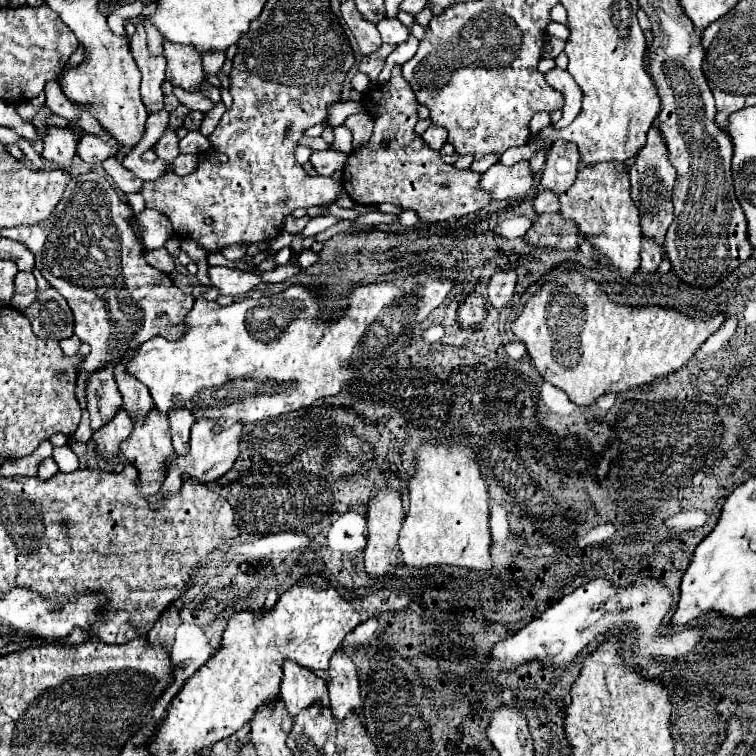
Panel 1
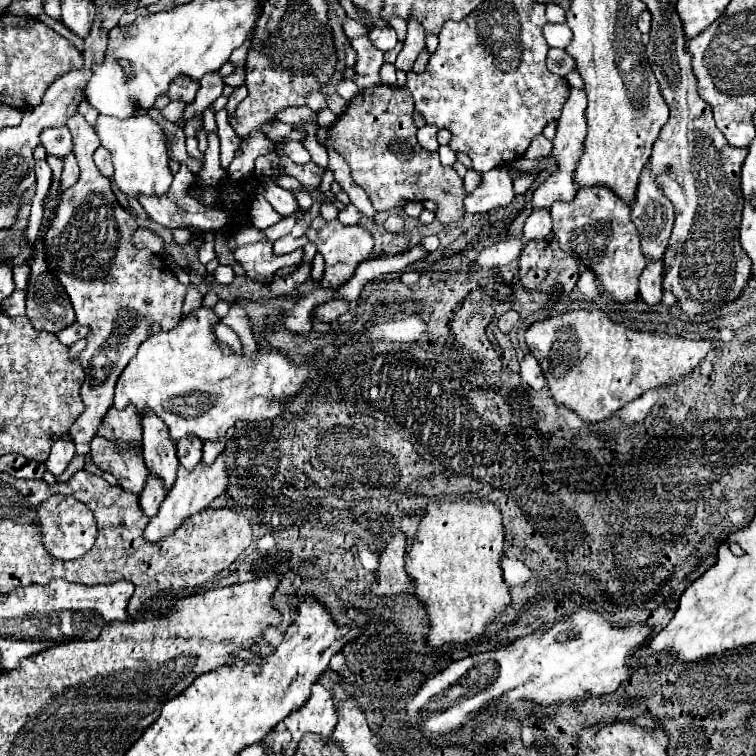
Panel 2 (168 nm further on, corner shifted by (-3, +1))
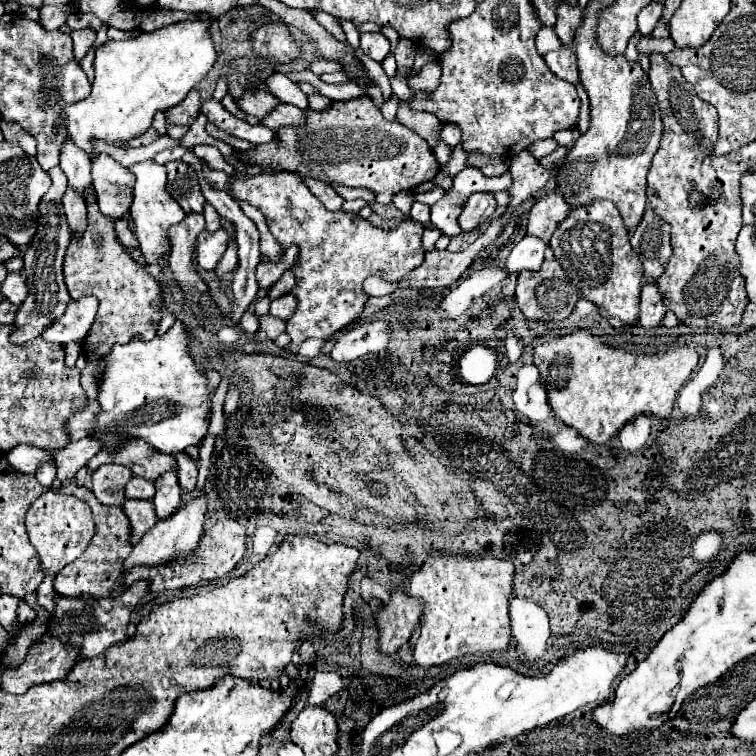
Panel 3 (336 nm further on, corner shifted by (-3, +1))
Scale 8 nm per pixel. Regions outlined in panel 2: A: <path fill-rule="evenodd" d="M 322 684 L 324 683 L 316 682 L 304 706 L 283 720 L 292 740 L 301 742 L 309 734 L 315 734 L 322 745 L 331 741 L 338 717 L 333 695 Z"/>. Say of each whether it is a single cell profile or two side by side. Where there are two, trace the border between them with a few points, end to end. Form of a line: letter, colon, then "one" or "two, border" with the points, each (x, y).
A: one

